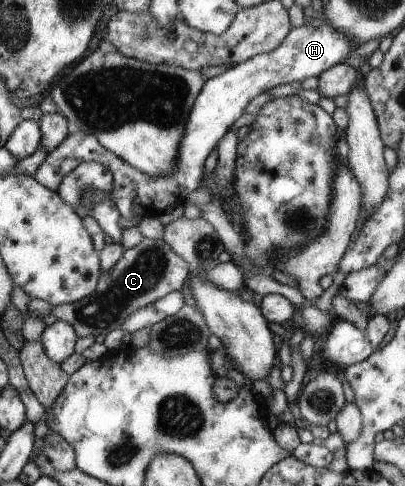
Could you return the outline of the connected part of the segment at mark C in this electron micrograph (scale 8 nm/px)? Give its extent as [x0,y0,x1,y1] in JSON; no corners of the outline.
[52,237,191,337]

